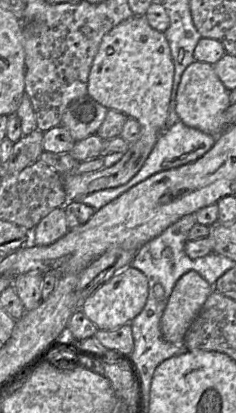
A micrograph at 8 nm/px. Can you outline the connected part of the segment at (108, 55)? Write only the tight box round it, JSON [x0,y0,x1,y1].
[88,16,174,162]

